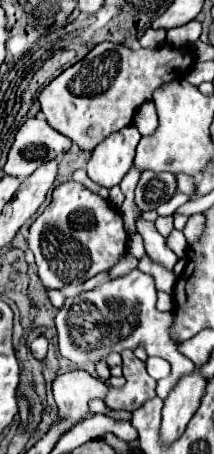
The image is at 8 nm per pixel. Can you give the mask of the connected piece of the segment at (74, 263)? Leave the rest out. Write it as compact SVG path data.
M64 182L54 188L50 206L34 220L28 234L28 246L34 252L38 264L38 276L48 290L64 288L72 282L86 282L88 278L94 278L96 274L112 268L126 254L126 244L128 234L122 226L120 210L78 182Z

